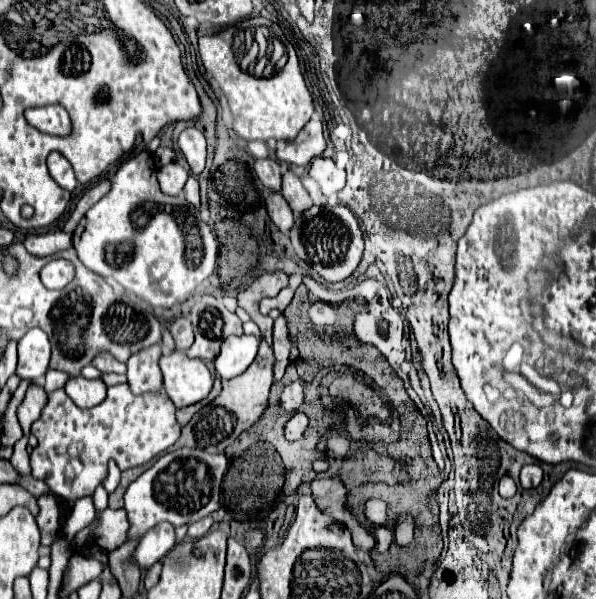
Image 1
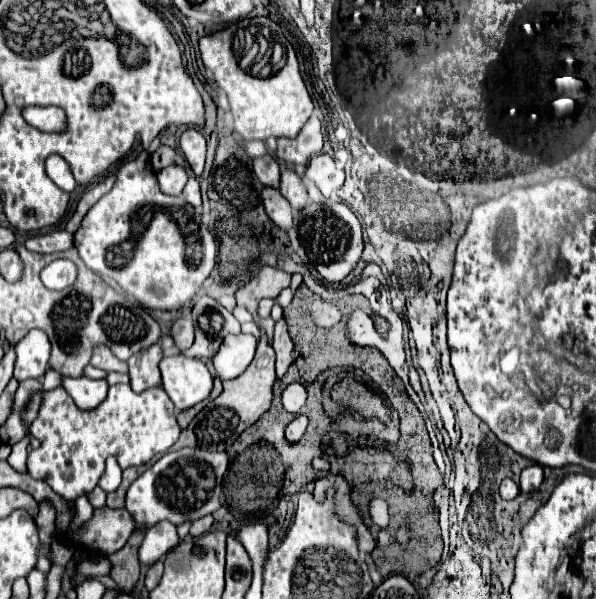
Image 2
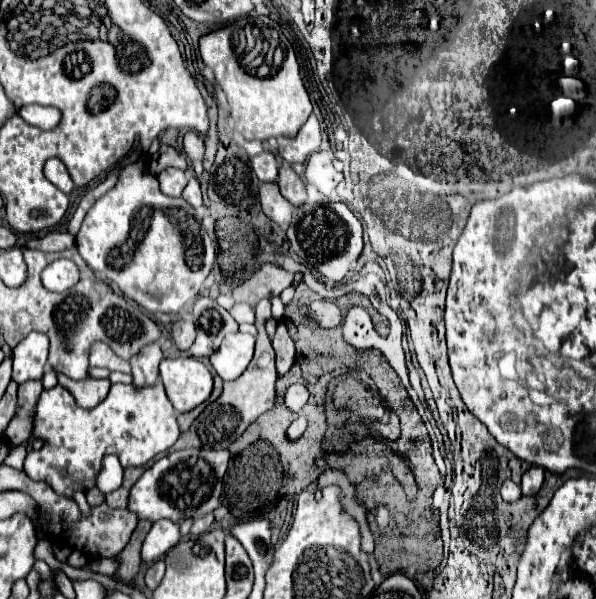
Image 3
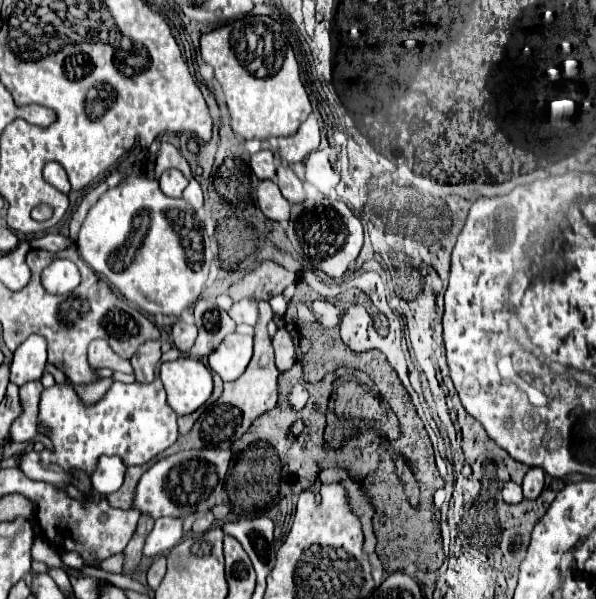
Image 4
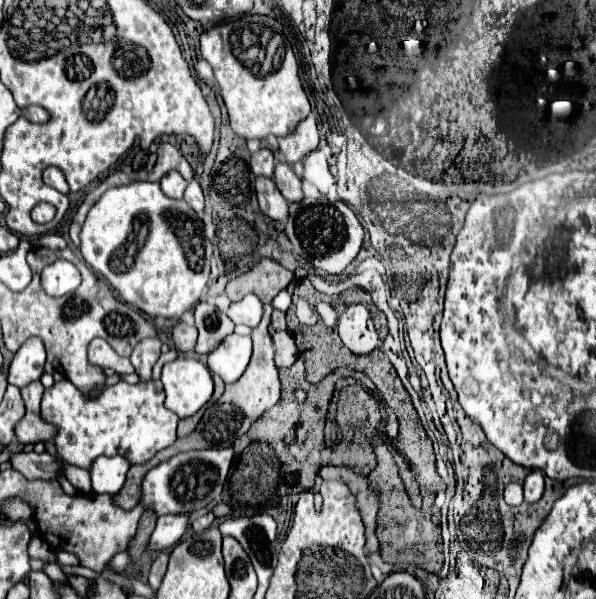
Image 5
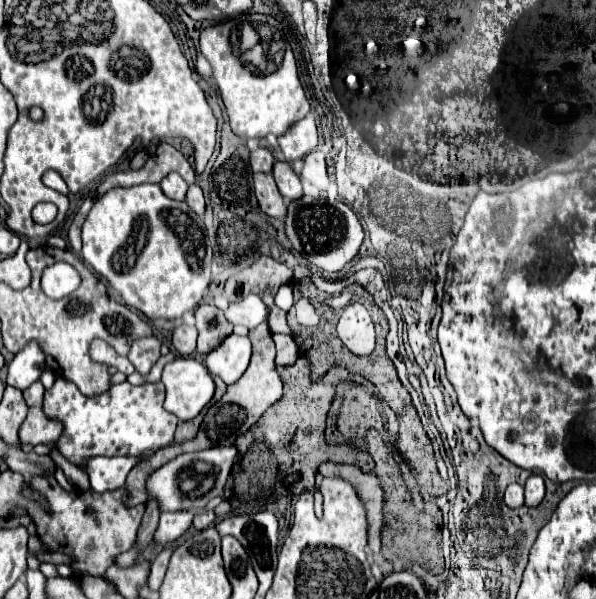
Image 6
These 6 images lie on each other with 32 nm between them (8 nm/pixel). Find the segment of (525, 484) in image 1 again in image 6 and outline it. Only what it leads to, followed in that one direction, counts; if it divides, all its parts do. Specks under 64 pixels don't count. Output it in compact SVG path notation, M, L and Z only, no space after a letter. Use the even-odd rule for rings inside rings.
M532 474L528 478L524 490L526 490L526 506L536 508L544 500L544 494L546 494L546 490L544 490L544 478L540 474Z

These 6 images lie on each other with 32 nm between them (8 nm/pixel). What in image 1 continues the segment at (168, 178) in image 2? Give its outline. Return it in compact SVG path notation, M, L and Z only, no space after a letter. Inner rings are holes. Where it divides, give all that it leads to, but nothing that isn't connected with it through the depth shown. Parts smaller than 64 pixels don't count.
M168 164L168 168L158 170L158 182L164 194L178 196L188 180L188 170L182 164Z

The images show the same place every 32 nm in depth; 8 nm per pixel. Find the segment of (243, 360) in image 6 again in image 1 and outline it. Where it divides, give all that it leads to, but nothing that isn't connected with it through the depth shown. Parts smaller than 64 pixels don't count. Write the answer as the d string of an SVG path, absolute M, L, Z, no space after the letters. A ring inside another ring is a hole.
M248 334L228 336L224 339L220 354L214 358L218 376L222 380L240 376L252 364L252 360L258 352L258 344L260 344L260 338L254 338Z

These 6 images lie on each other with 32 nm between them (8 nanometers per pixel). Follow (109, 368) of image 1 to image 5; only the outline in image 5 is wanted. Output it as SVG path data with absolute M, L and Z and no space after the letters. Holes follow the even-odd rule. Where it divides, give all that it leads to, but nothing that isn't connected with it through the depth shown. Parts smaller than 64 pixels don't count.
M100 338L92 340L92 344L88 348L88 358L90 358L92 364L102 366L102 368L114 368L120 374L132 374L134 372L130 360L118 356L114 352L114 348L110 348L110 344L104 342L104 340L100 340Z

